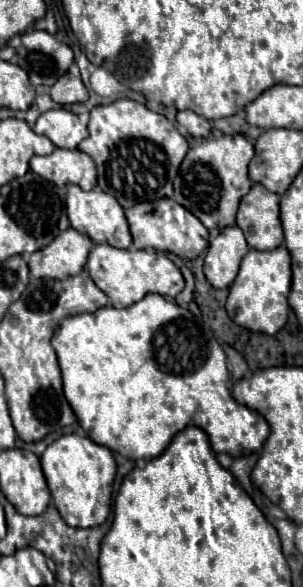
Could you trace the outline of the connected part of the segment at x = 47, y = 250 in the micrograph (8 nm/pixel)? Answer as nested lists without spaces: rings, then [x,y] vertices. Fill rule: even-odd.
[[[70,227],[64,233],[60,233],[50,245],[30,255],[28,259],[30,275],[52,279],[80,275],[86,265],[90,249],[92,249],[90,237]]]

